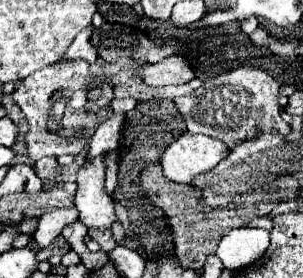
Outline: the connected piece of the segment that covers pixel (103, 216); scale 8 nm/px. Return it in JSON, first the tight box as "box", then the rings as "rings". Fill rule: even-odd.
{"box":[75,156,117,230],"rings":[[[97,156],[89,164],[83,164],[77,174],[79,188],[75,196],[75,206],[79,210],[79,222],[83,222],[87,228],[109,230],[117,220],[113,198],[105,192],[103,180],[103,156]]]}

